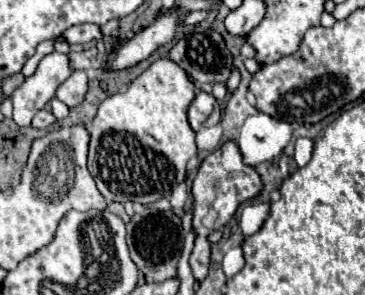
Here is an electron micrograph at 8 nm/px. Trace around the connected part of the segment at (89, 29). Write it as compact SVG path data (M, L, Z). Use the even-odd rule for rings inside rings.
M84 23L84 25L74 25L70 27L68 31L64 31L62 39L68 43L68 45L74 45L74 43L86 43L90 39L100 39L100 31L98 31L98 25L92 25L92 23Z

